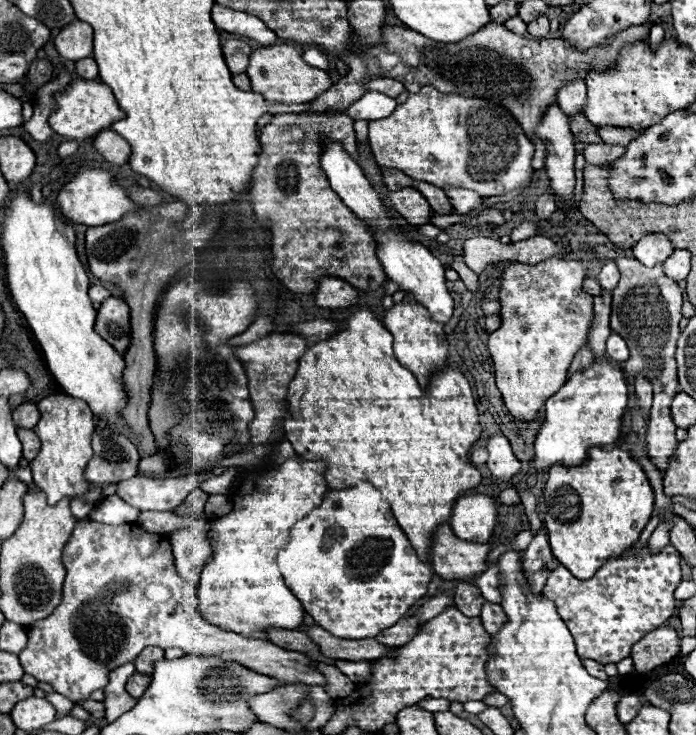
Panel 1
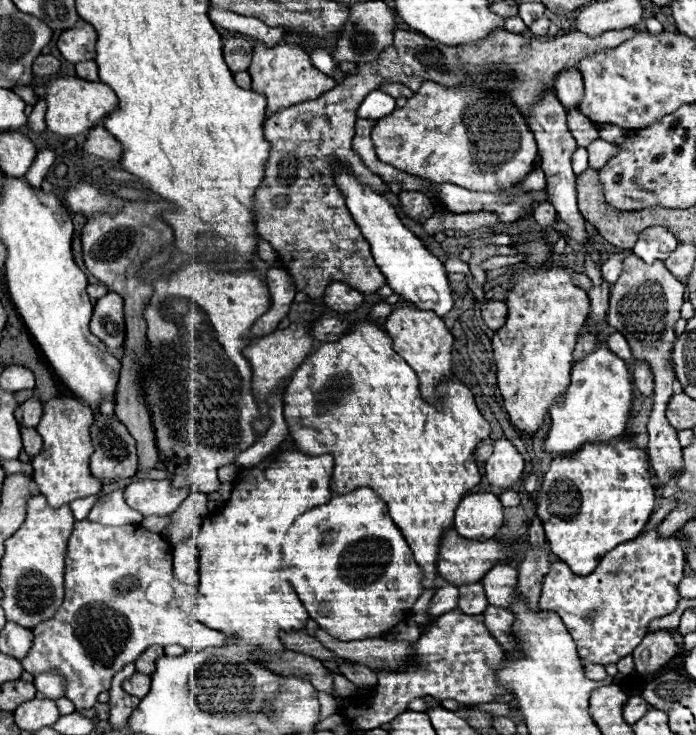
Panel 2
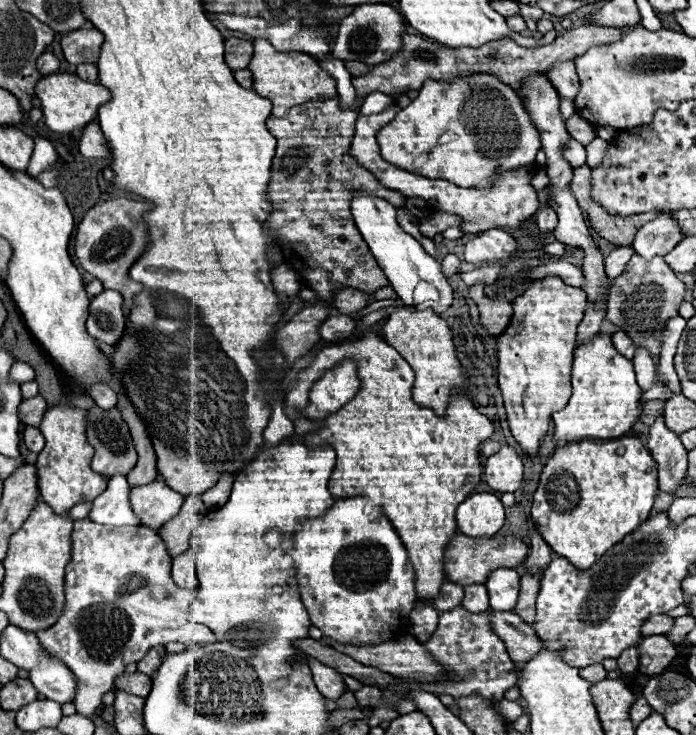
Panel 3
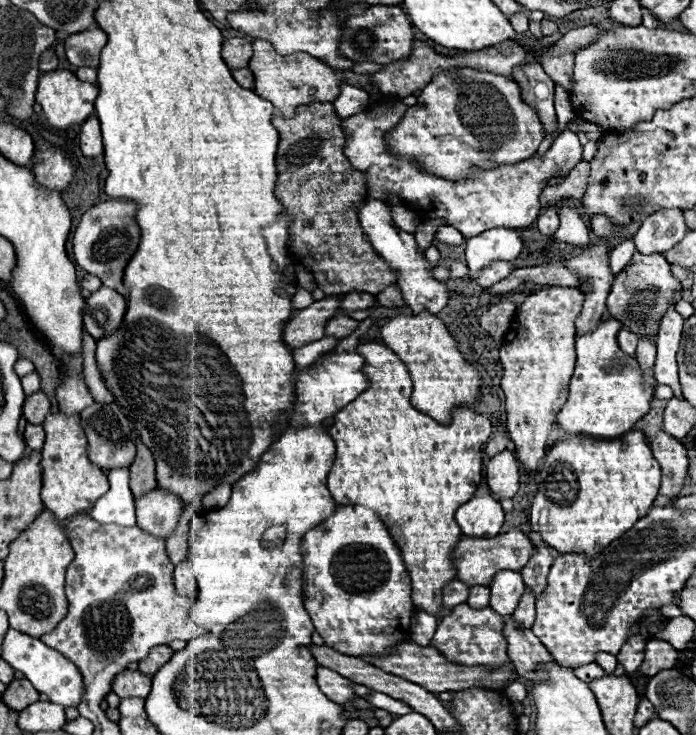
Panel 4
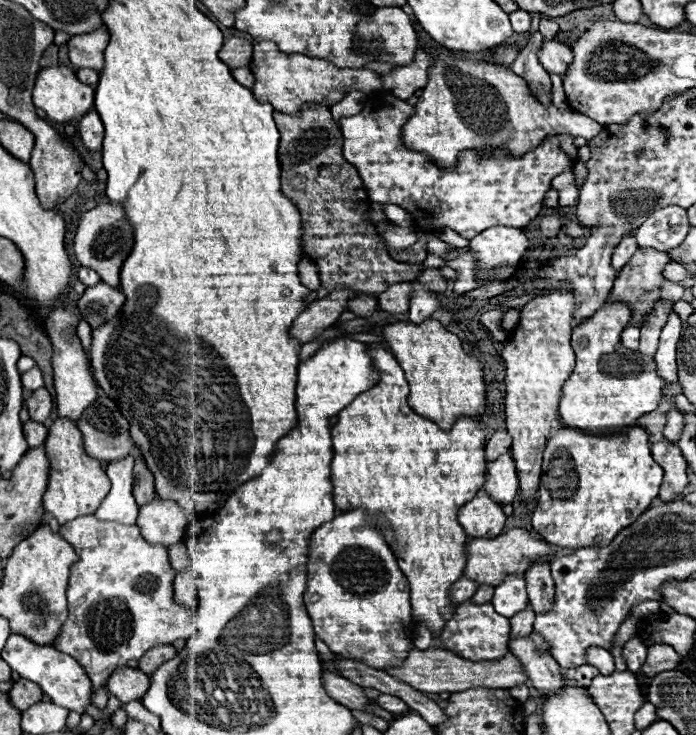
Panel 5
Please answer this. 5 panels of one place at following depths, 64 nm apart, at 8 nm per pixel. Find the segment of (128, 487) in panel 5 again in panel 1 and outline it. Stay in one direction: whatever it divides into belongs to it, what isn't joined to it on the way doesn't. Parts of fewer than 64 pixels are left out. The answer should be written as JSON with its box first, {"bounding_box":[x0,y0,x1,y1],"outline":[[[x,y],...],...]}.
{"bounding_box":[90,494,140,526],"outline":[[[112,494],[112,496],[108,496],[106,500],[102,500],[100,504],[94,506],[94,510],[90,512],[90,520],[120,526],[120,524],[136,522],[138,514],[140,512],[134,510],[134,506],[126,506],[126,502],[122,502],[122,498]]]}

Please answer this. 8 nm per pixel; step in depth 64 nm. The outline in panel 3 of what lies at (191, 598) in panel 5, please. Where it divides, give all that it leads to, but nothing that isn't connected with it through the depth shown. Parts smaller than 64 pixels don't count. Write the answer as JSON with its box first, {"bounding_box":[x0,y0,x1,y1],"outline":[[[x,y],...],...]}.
{"bounding_box":[172,548,198,590],"outline":[[[188,548],[186,552],[182,552],[180,556],[174,558],[172,562],[172,578],[178,586],[188,588],[188,590],[196,590],[198,588],[198,574],[194,572],[194,550]]]}

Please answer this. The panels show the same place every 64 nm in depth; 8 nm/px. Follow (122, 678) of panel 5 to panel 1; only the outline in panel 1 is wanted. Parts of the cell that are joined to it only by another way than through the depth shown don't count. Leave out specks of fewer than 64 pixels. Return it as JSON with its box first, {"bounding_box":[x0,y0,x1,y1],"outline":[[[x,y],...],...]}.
{"bounding_box":[126,674,150,698],"outline":[[[134,674],[134,676],[130,676],[128,678],[128,684],[126,684],[126,690],[128,690],[128,694],[130,696],[134,696],[134,698],[140,698],[144,692],[146,692],[146,688],[150,686],[150,676],[146,676],[146,674]]]}

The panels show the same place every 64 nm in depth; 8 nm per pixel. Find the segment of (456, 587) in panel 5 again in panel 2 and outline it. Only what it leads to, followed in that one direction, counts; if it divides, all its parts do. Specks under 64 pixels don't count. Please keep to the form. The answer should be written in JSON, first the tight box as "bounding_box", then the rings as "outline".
{"bounding_box":[428,584,458,616],"outline":[[[446,584],[444,588],[436,590],[434,598],[428,604],[428,614],[430,616],[442,616],[442,614],[454,610],[456,602],[458,602],[458,588],[454,584]]]}

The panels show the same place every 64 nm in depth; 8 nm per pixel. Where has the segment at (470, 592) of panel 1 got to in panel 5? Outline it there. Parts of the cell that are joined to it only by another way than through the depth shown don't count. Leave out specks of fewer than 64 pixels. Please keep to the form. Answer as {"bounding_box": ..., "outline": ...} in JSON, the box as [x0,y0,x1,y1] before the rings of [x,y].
{"bounding_box":[470,586,494,604],"outline":[[[478,586],[478,590],[474,592],[474,598],[470,598],[474,604],[486,604],[492,600],[492,594],[494,594],[494,586]]]}

